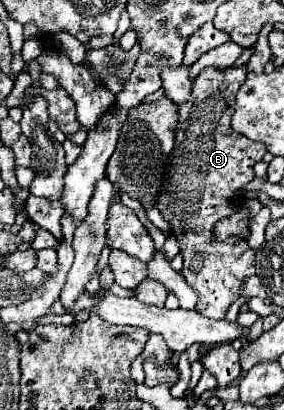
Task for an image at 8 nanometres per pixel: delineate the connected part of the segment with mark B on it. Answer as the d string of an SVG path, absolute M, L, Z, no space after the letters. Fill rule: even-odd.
M242 65L224 71L202 69L192 81L190 99L178 105L176 143L166 167L168 177L156 197L156 207L168 221L170 235L176 237L184 257L182 275L198 291L198 311L212 319L226 317L228 307L240 297L242 281L256 273L256 249L248 245L248 239L240 235L224 241L214 239L216 223L236 213L238 193L256 177L252 165L262 161L266 153L264 145L248 141L230 129L236 93L244 77L246 67Z

